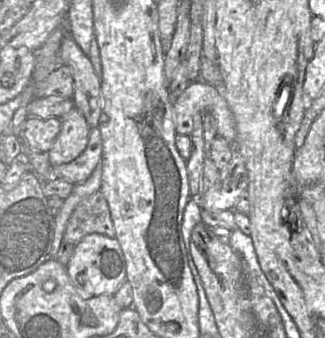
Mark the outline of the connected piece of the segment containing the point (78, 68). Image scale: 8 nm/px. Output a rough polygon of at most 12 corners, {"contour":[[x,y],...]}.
{"contour":[[66,35],[60,60],[74,78],[74,107],[90,128],[101,116],[101,81],[88,55]]}

